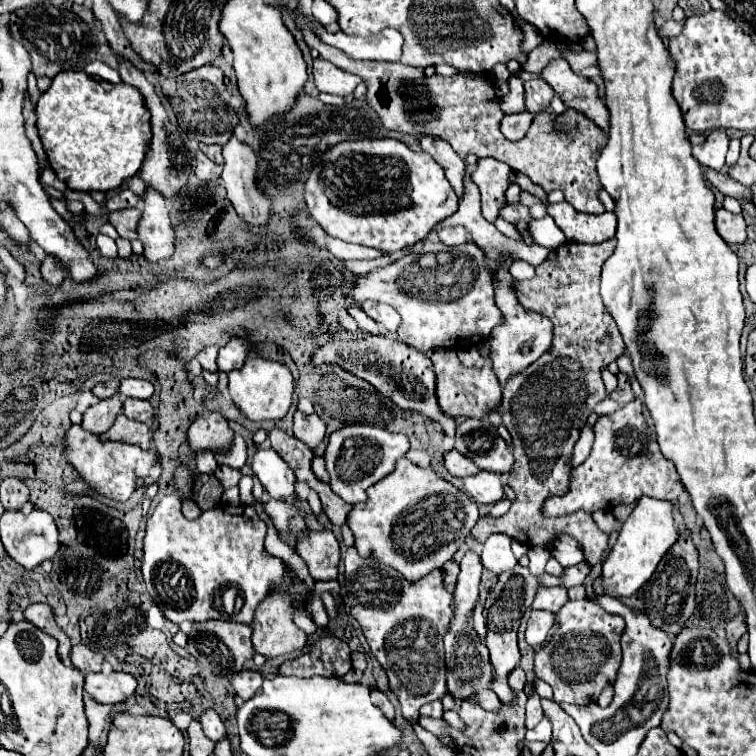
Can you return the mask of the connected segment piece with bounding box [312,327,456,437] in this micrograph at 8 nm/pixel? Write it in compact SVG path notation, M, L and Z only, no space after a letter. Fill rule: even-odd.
M338 329L336 337L322 345L314 355L312 355L312 365L338 365L344 371L356 375L358 379L368 381L374 385L384 397L392 399L398 407L402 409L412 409L422 415L430 415L436 423L442 425L444 433L454 437L456 433L456 421L452 417L444 417L440 413L440 407L436 407L436 375L432 373L432 361L420 353L418 349L412 349L412 345L406 345L400 341L400 337L394 335L370 335L362 331L350 333L346 329Z

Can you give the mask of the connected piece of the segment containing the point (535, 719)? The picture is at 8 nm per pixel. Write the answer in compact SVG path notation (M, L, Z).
M532 693L526 703L526 727L532 729L542 721L542 705L538 693Z

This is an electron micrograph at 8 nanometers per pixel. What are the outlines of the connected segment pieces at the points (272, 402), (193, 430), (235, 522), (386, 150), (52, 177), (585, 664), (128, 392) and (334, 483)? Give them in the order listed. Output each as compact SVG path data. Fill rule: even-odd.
M248 357L242 369L230 371L228 373L228 387L230 387L230 397L236 403L236 407L252 421L278 421L286 417L290 405L292 405L292 395L294 395L294 381L292 373L276 361L268 361L262 357Z
M212 411L206 417L198 417L190 429L188 439L194 451L210 449L212 453L226 453L232 443L234 431L228 425L228 419L220 411Z
M166 495L146 523L142 561L146 589L164 617L178 625L182 621L210 619L252 623L256 605L268 597L272 583L278 583L284 573L282 561L266 553L264 537L266 523L252 507L218 505L204 511L198 519L188 521L180 511L178 497ZM218 589L220 597L228 589L238 591L236 605L230 611L224 605L216 605Z
M382 137L382 139L350 139L340 141L324 151L322 161L310 171L306 181L306 205L312 219L336 239L380 249L384 255L412 247L422 241L434 225L452 215L458 209L458 197L452 193L444 177L444 169L428 157L424 151L410 151L404 143Z
M46 161L46 167L42 169L40 179L42 179L46 185L52 185L52 187L54 187L54 189L58 189L58 191L64 191L64 189L66 189L66 185L56 177L56 173L52 173L52 169L50 169L48 161Z
M590 599L568 601L556 615L560 619L560 629L552 641L534 655L534 671L542 681L552 685L558 703L594 703L602 689L616 681L622 657L620 635L624 631L624 619L606 613Z
M122 379L120 393L122 393L122 397L150 399L152 393L154 393L154 385L146 379Z
M346 425L328 437L328 445L324 451L326 469L330 473L330 487L346 503L354 505L366 501L366 489L392 473L396 459L406 455L408 449L410 441L402 433L390 433L374 425Z

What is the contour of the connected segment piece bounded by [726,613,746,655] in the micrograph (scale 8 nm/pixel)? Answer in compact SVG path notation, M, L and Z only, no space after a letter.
M738 613L738 615L728 623L728 627L726 627L726 639L728 639L728 643L730 643L734 655L738 655L738 651L736 651L736 643L738 643L738 639L740 639L744 633L746 633L744 615Z

